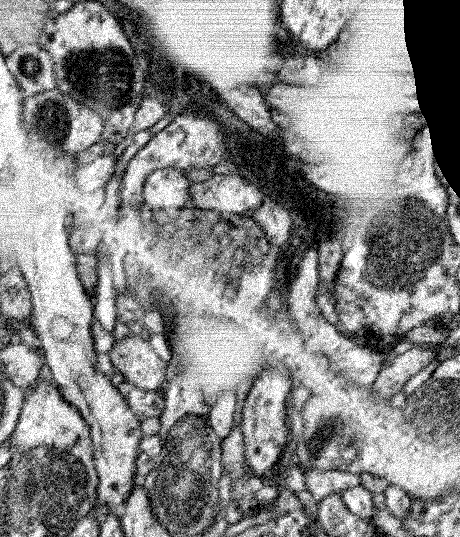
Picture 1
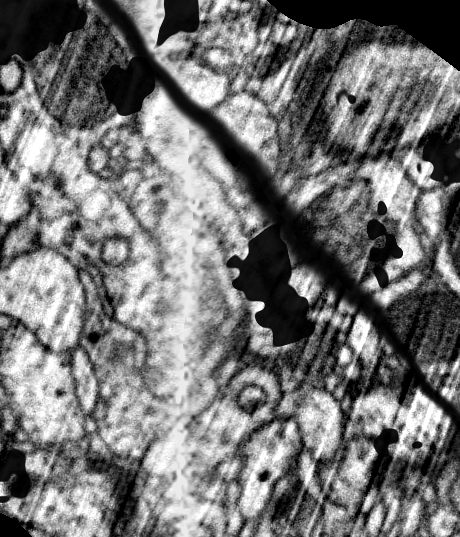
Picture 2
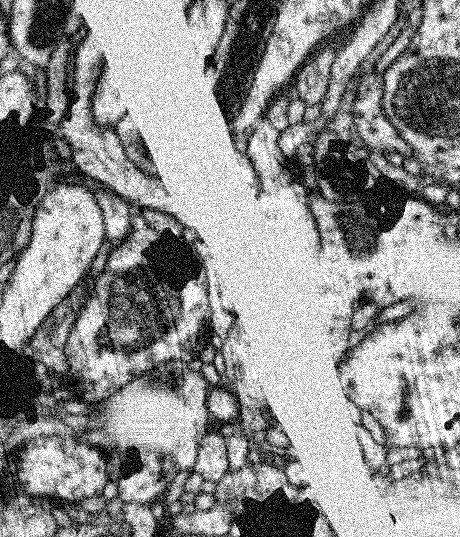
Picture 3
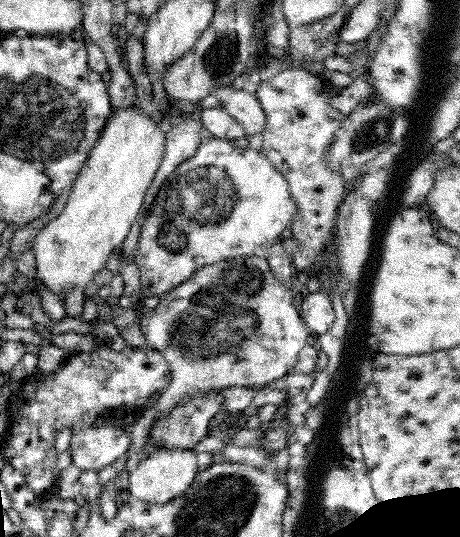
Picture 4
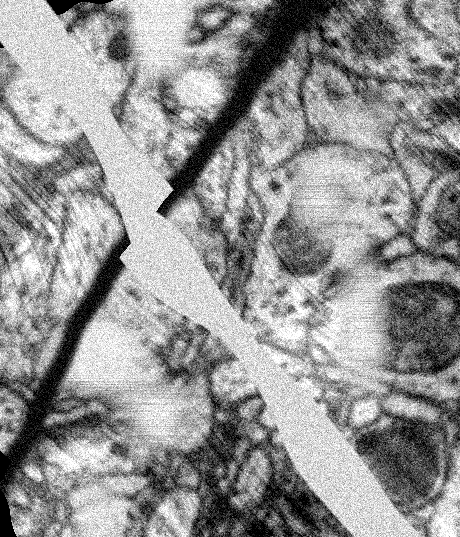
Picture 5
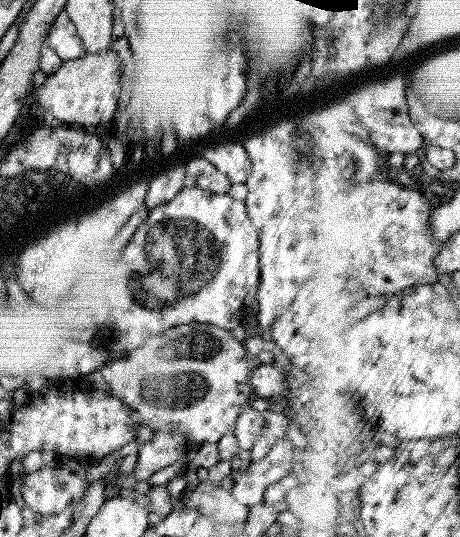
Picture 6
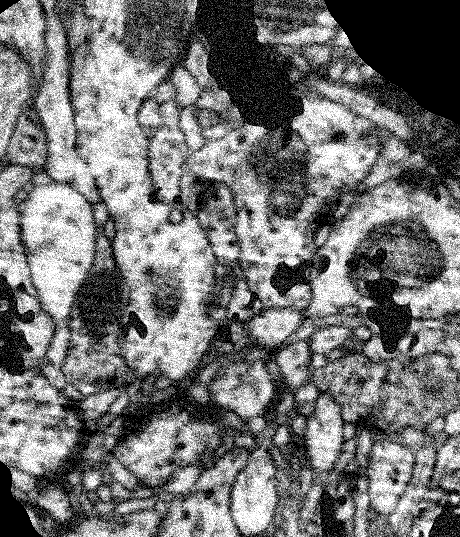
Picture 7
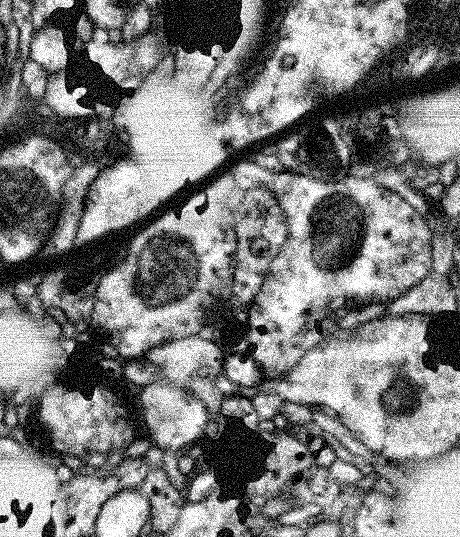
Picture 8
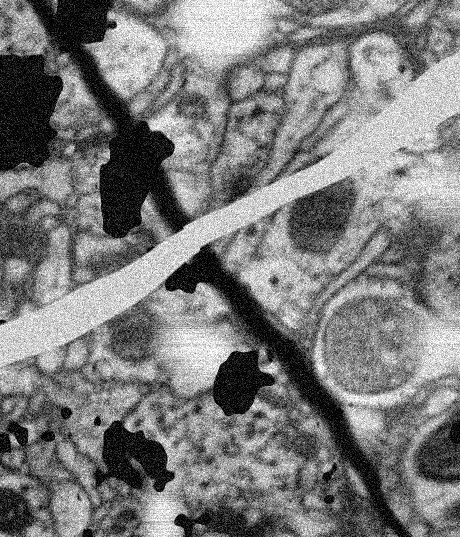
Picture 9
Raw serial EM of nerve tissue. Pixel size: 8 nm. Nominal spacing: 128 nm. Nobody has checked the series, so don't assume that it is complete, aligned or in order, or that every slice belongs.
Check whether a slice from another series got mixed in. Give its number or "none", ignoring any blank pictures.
1

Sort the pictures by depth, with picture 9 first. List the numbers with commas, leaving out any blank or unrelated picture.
9, 2, 5, 7, 8, 3, 6, 4

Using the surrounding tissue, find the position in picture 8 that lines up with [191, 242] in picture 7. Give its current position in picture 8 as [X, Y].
[216, 252]

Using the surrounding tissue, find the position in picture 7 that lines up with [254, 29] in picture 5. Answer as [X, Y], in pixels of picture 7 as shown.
[113, 5]

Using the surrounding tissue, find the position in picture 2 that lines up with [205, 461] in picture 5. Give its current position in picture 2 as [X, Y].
[323, 367]

